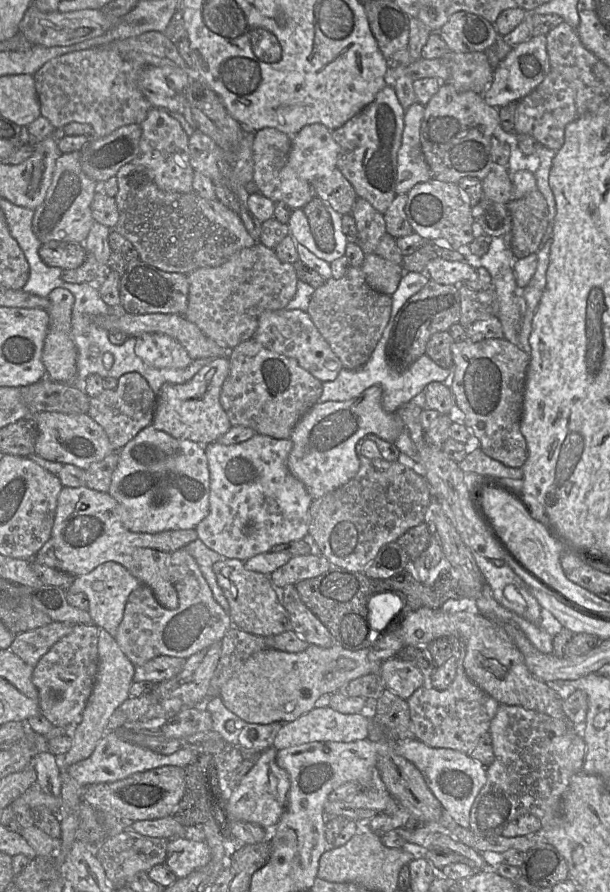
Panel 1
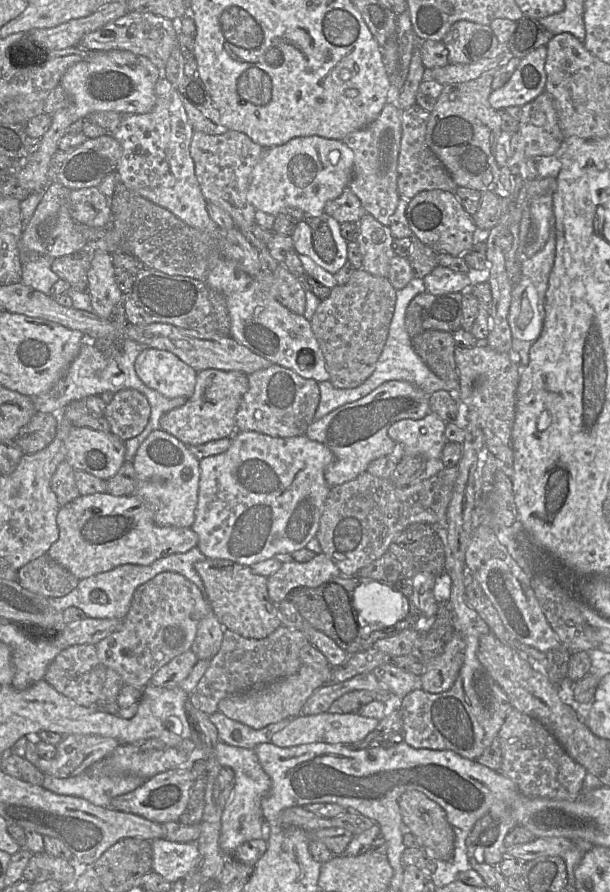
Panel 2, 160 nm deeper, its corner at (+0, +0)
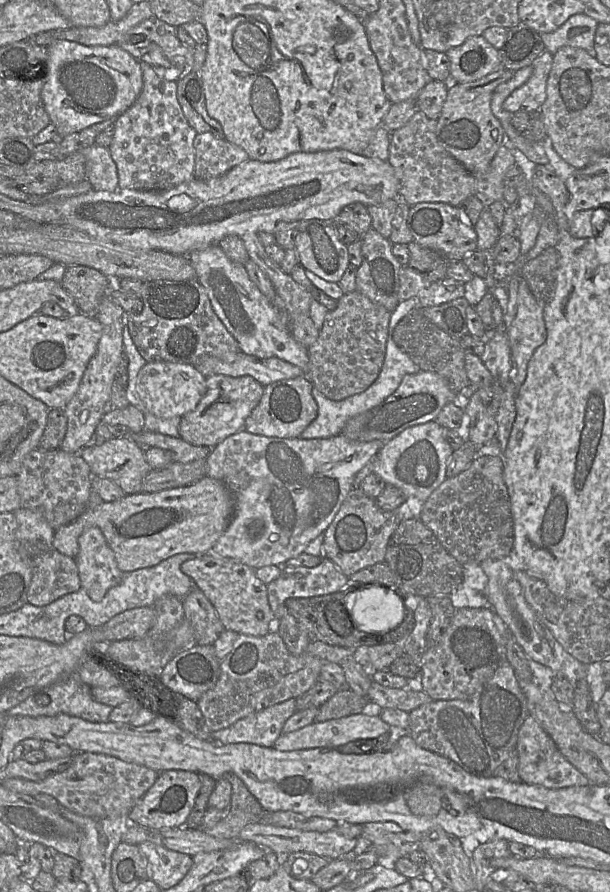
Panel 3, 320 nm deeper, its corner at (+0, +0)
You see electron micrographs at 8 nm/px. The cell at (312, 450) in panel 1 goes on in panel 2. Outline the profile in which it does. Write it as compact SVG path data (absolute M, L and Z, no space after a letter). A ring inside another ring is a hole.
M387 381L365 397L344 404L324 417L314 420L307 428L305 436L312 441L325 445L334 455L334 461L325 470L325 480L329 487L336 487L351 481L367 471L368 465L375 459L388 456L394 449L394 442L388 435L389 428L401 420L420 420L430 413L429 396L421 389L405 381Z

